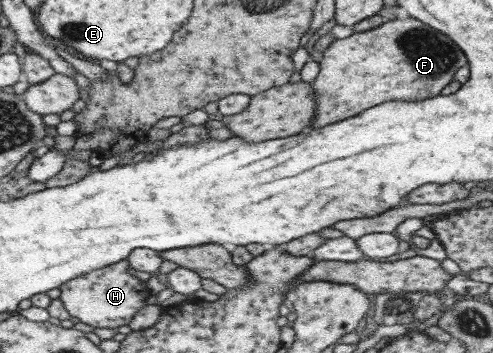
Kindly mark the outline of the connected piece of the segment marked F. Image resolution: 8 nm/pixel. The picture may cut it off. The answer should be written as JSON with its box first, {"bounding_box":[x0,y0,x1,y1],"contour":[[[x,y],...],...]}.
{"bounding_box":[307,16,467,131],"contour":[[[408,16],[405,19],[387,20],[375,29],[354,32],[345,39],[334,39],[322,52],[319,60],[319,72],[311,81],[315,115],[307,131],[310,128],[324,127],[330,123],[336,123],[341,119],[367,110],[374,105],[380,105],[384,101],[420,101],[424,97],[434,97],[440,93],[445,85],[453,80],[454,72],[459,67],[467,65],[463,51],[458,49],[446,35],[432,30],[432,27]]]}

